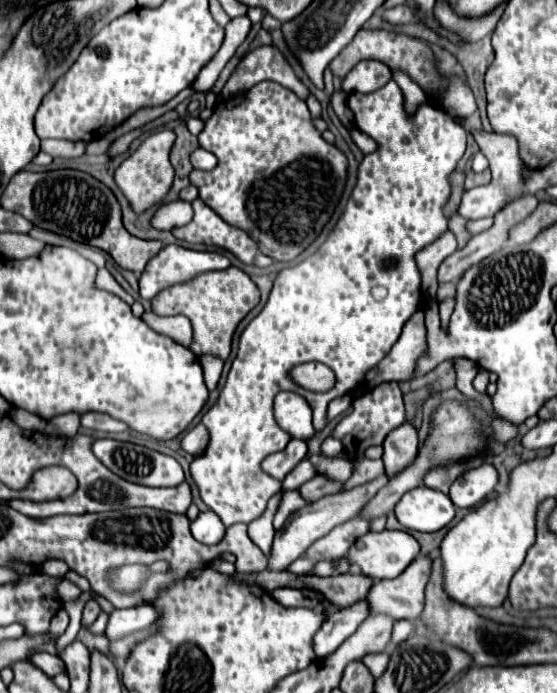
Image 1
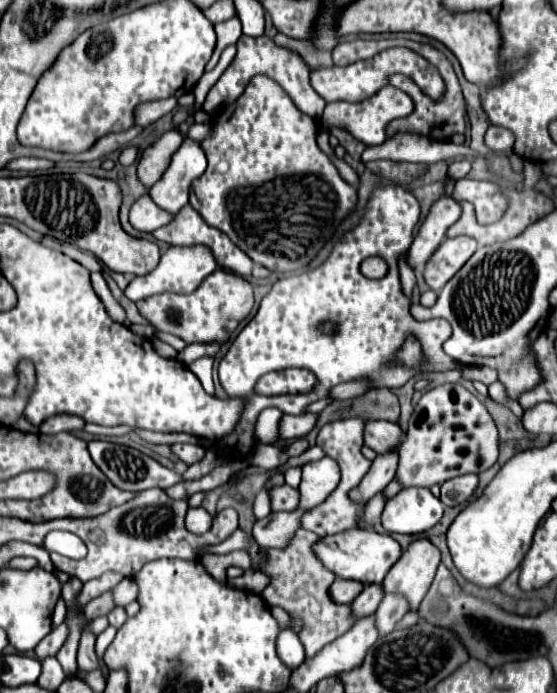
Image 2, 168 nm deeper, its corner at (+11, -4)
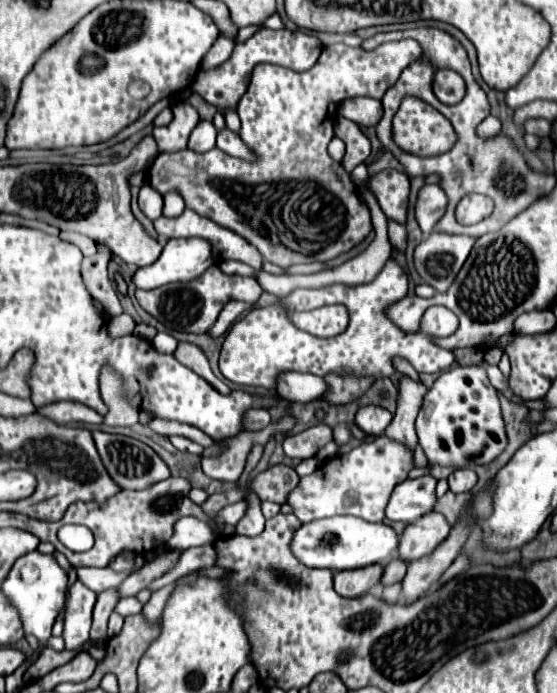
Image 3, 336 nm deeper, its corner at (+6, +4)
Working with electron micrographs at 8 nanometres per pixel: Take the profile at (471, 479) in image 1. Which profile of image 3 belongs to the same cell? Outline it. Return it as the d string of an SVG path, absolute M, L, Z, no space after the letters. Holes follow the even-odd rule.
M459 468L447 478L447 482L449 490L453 492L471 492L473 486L477 484L477 474L471 468Z

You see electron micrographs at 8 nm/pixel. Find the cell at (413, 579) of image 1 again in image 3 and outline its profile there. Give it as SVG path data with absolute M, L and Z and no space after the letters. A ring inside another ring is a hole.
M429 512L429 516L421 516L413 524L407 524L399 538L399 556L405 562L423 558L431 554L449 534L451 526L439 512Z

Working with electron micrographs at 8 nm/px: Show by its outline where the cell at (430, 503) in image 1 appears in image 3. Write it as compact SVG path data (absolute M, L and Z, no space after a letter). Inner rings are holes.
M427 474L421 478L407 478L393 490L385 516L389 520L401 520L405 524L415 522L435 508L435 484L437 480Z

